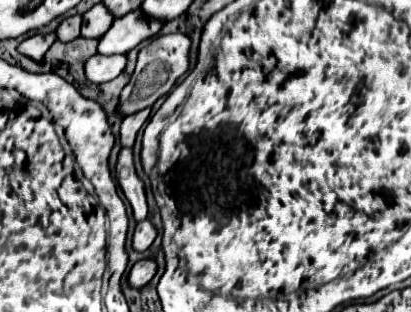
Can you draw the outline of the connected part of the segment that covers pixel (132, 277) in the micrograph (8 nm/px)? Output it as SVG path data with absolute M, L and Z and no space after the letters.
M139 260L137 264L133 264L129 276L127 276L127 282L131 288L143 288L155 274L157 270L157 264L153 260Z

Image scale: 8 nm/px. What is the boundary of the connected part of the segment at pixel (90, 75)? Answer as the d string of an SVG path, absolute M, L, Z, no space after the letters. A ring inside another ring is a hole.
M95 54L85 62L85 76L93 84L103 84L117 78L125 70L125 64L127 60L123 54L115 54L115 56Z

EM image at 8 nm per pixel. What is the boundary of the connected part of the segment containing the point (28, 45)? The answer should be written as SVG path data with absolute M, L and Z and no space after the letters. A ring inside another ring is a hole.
M35 34L35 36L25 38L25 40L17 46L17 52L39 62L53 42L55 42L55 34Z

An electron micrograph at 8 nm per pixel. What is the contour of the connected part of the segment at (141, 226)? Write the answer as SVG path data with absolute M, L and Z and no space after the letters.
M143 220L135 226L135 232L133 232L133 250L137 252L145 252L153 240L157 236L157 230L153 228L153 224L149 220Z

